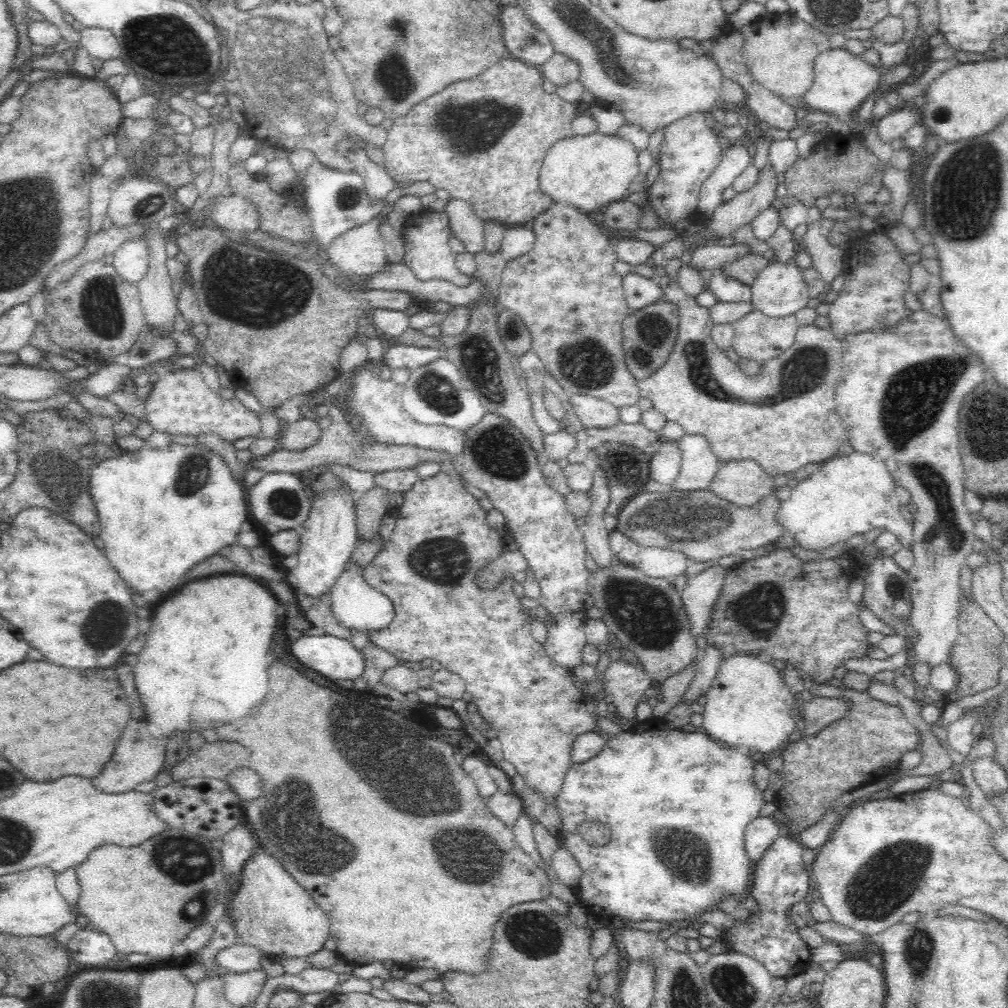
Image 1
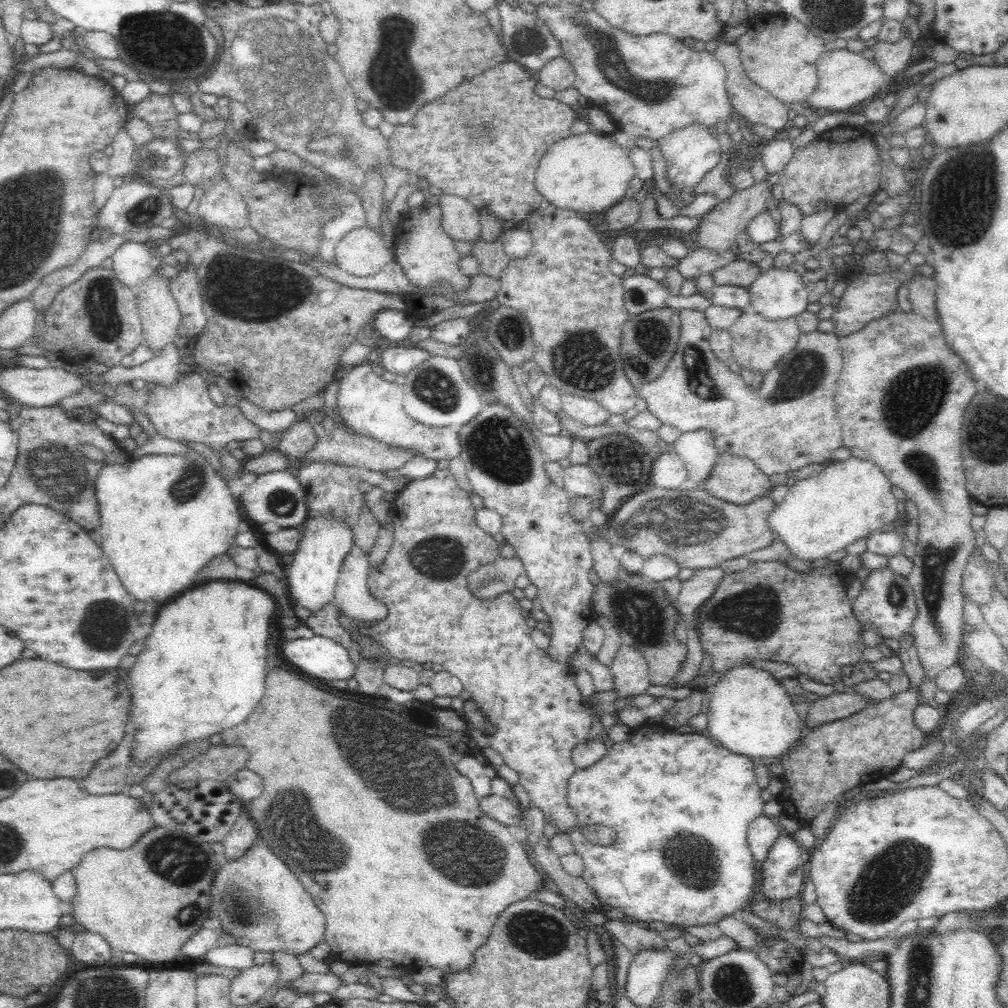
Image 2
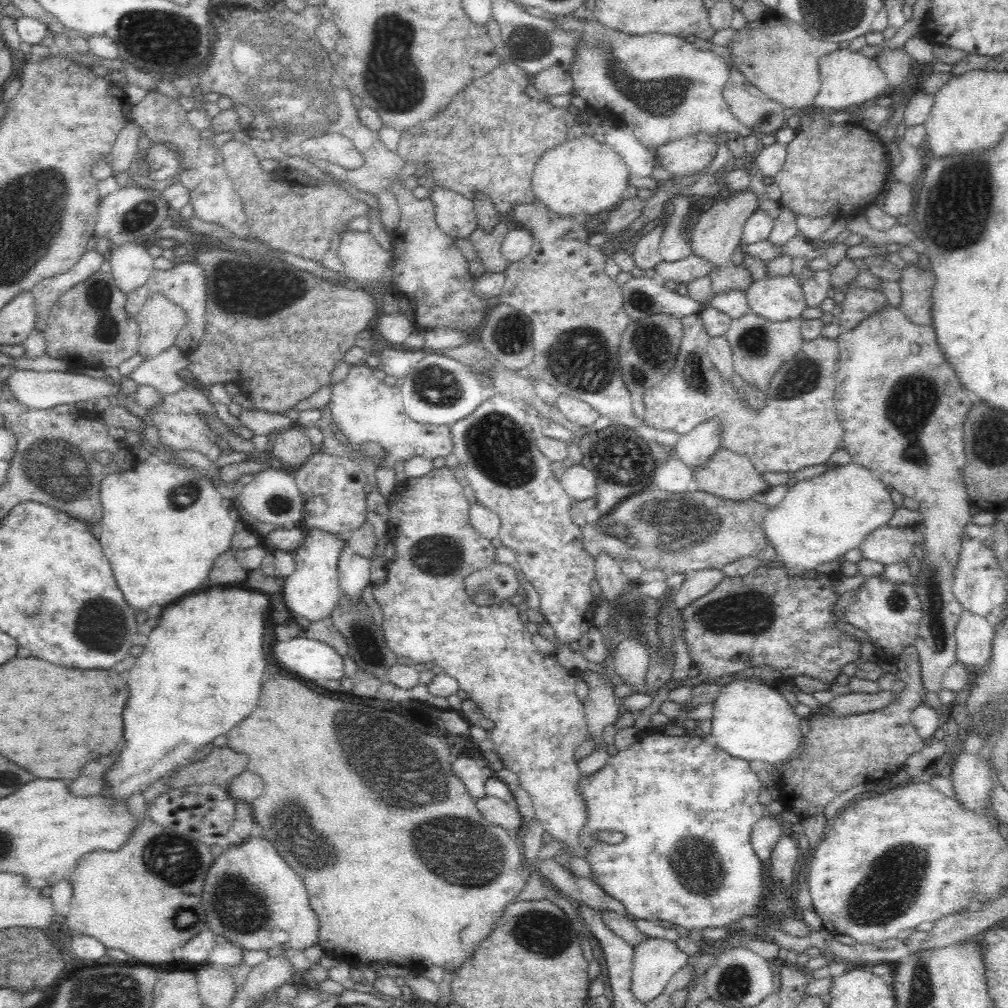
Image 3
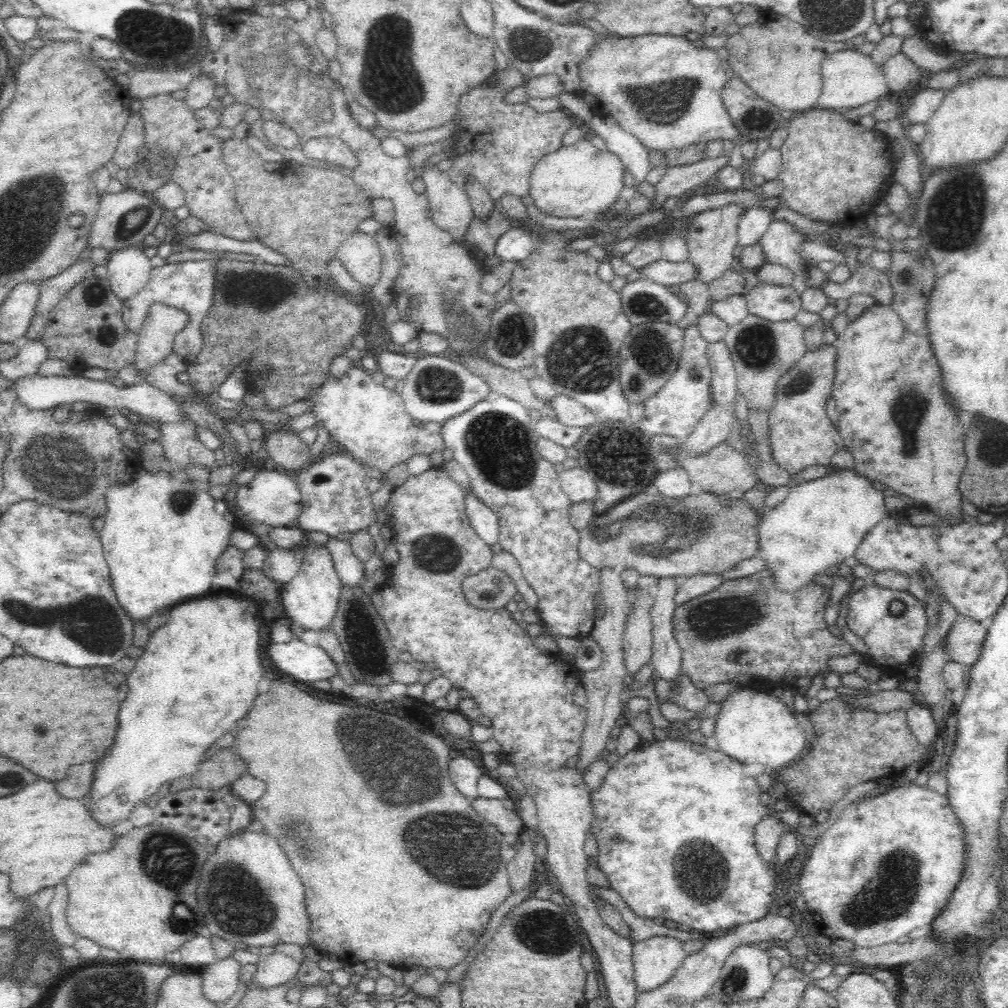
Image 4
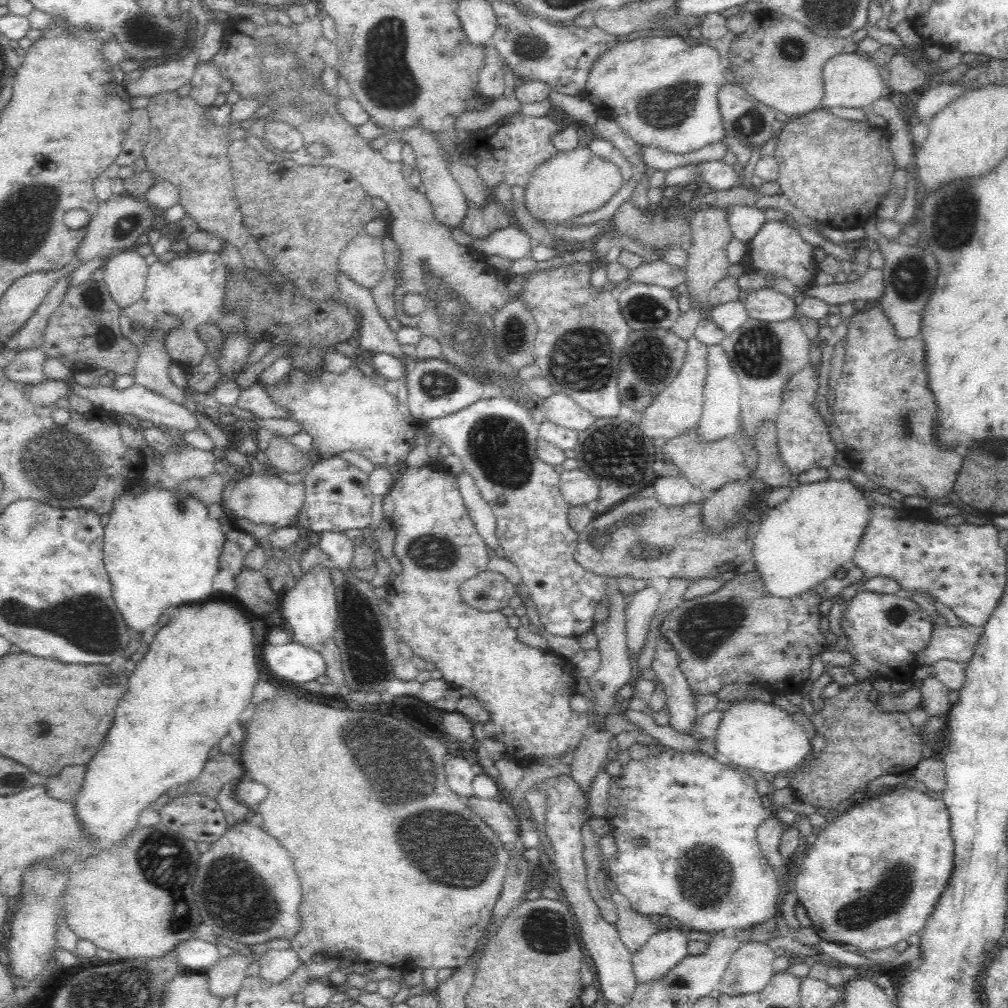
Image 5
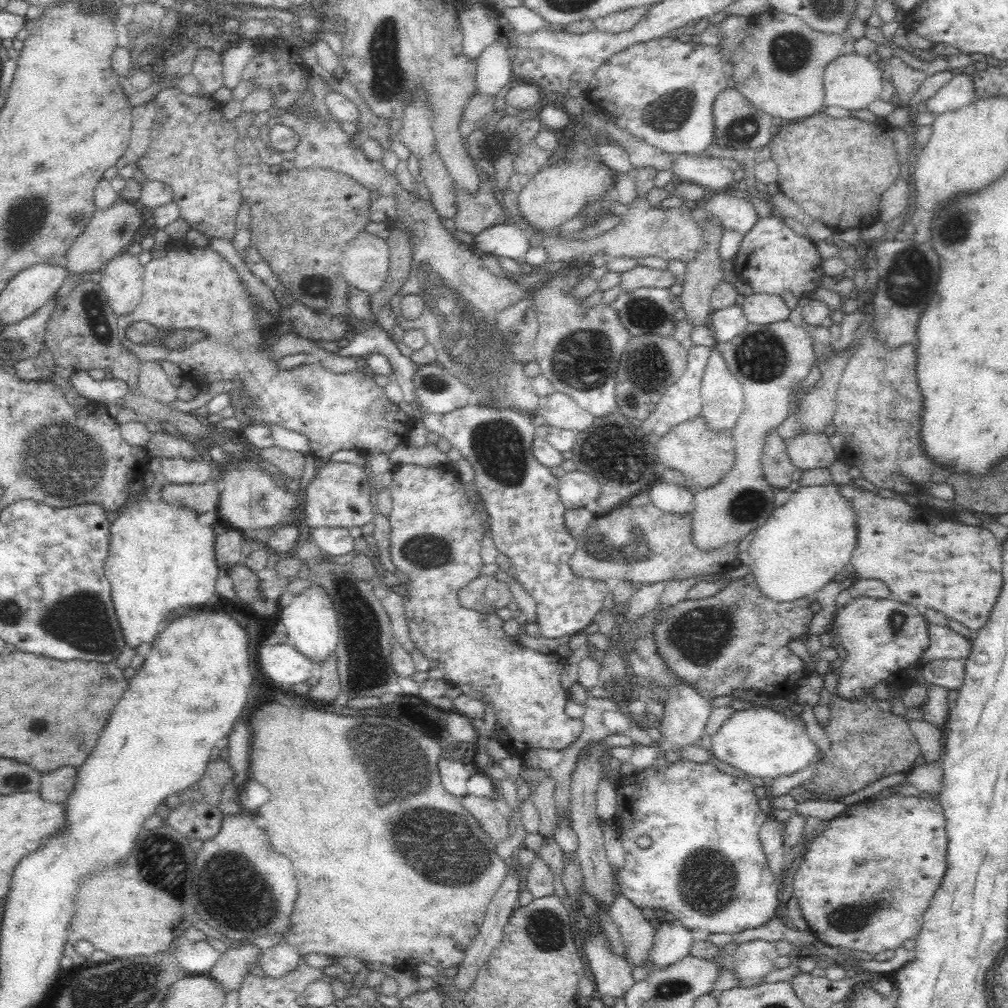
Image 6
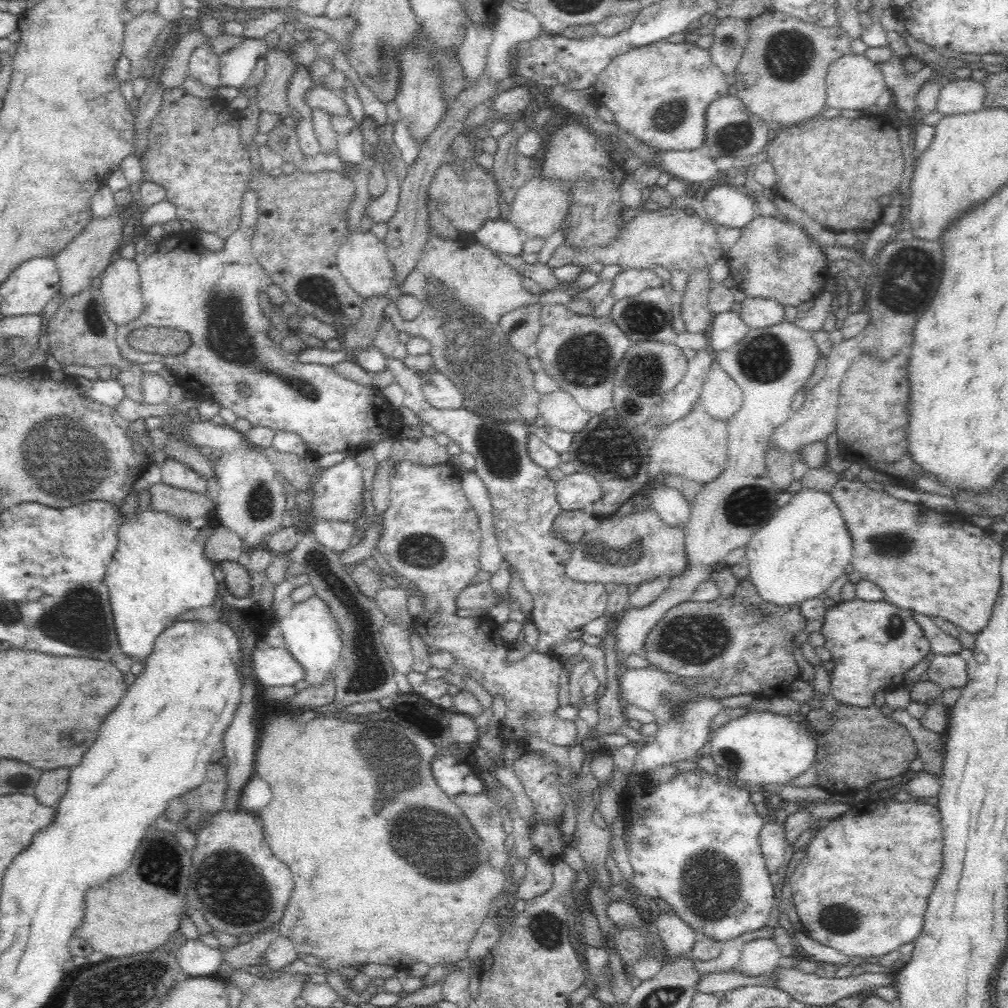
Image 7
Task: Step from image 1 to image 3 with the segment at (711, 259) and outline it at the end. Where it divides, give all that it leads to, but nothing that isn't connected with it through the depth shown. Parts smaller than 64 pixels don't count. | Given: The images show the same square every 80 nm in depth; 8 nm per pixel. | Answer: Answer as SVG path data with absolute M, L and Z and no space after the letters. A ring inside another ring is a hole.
M691 254L676 262L662 260L652 270L656 274L656 280L660 282L672 280L672 282L687 283L708 275L708 272L712 270L712 265L706 259Z

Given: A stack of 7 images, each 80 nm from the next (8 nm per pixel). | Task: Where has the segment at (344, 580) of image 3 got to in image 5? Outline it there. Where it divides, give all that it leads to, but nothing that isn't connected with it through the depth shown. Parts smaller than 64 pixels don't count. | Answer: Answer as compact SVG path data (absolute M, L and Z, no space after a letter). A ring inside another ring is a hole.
M324 531L318 532L316 546L321 548L328 556L330 563L341 568L344 572L351 572L351 558L355 551L355 545L345 532Z

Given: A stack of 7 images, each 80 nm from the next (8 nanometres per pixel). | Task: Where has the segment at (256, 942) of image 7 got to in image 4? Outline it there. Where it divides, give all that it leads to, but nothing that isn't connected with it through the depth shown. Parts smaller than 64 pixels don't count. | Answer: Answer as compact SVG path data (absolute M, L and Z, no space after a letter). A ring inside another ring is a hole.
M231 957L199 969L204 997L217 1006L226 1003L238 991L242 968L243 965Z

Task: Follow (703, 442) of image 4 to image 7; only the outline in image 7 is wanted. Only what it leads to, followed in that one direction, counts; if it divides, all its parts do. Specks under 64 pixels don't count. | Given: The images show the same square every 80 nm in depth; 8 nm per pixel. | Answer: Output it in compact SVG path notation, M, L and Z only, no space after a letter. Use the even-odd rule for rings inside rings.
M717 359L707 372L700 399L710 416L726 421L742 406L742 389L722 370Z

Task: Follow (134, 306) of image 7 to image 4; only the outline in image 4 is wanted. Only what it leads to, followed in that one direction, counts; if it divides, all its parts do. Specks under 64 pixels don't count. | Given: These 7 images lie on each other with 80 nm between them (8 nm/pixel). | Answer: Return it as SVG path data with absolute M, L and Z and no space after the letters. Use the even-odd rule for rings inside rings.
M142 247L110 252L105 266L112 293L122 302L134 298L145 287L152 270Z

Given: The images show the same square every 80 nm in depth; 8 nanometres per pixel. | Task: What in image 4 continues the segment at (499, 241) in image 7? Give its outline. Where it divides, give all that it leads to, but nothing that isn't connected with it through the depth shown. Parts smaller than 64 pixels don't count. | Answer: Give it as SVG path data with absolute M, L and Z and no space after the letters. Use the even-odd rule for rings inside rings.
M511 226L498 237L494 254L500 261L521 261L534 252L535 242L532 236L521 230L520 226Z

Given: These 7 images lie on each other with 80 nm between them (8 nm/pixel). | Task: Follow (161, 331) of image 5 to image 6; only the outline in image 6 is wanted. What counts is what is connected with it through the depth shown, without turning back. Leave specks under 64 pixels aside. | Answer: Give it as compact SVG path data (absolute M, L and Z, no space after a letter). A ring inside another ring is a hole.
M158 361L142 362L138 373L138 391L144 397L168 403L177 398L176 389L158 365Z

